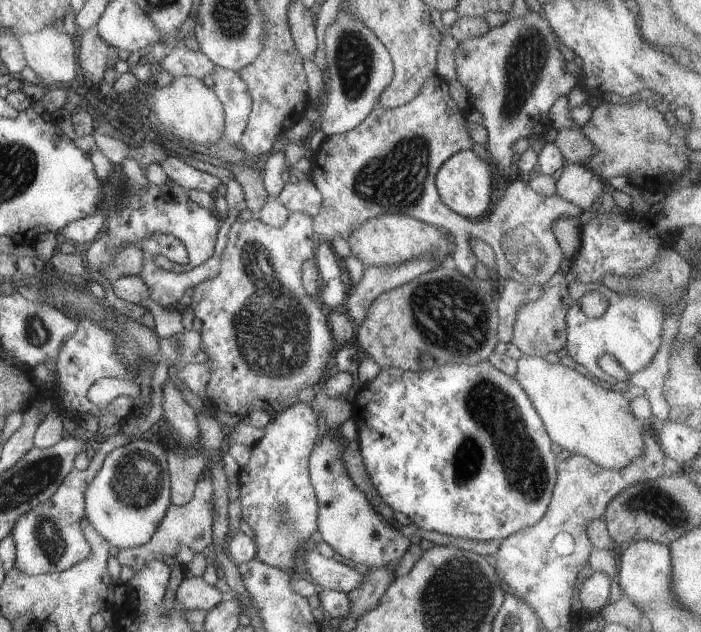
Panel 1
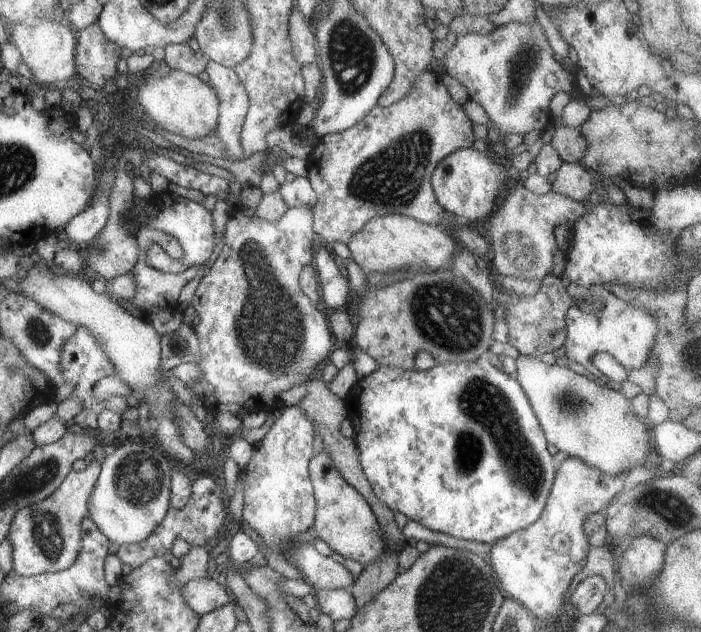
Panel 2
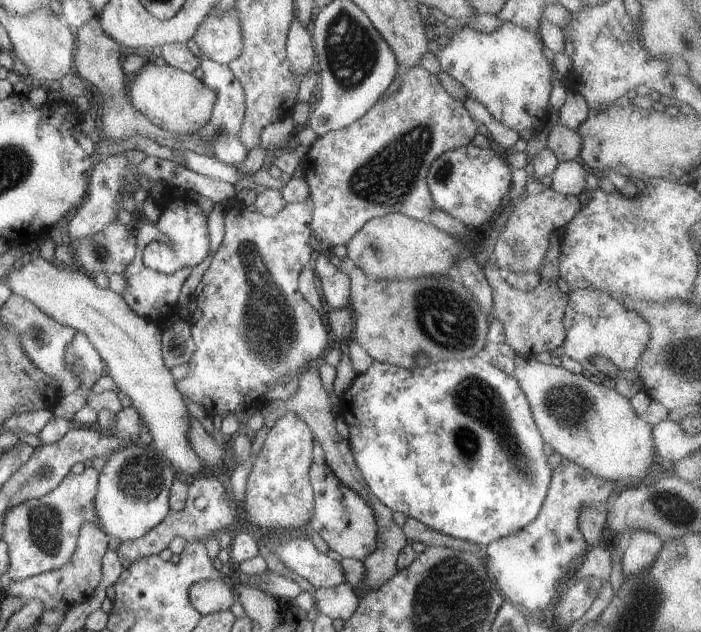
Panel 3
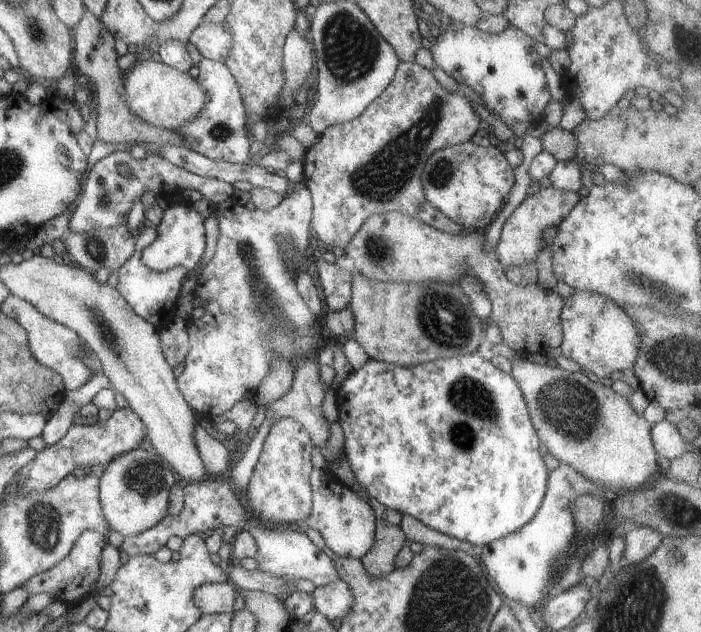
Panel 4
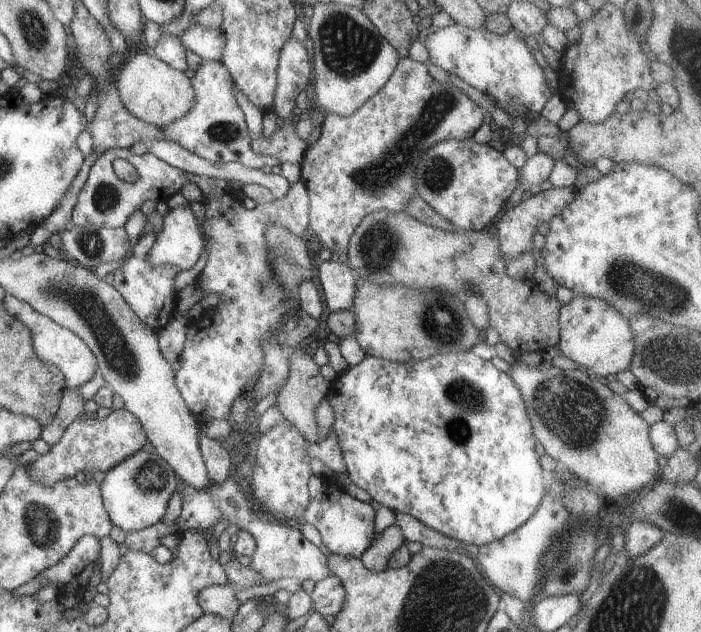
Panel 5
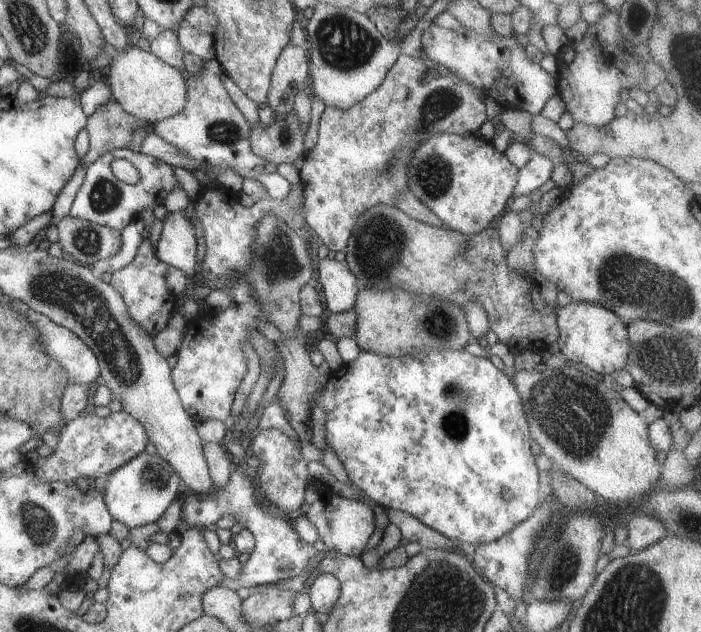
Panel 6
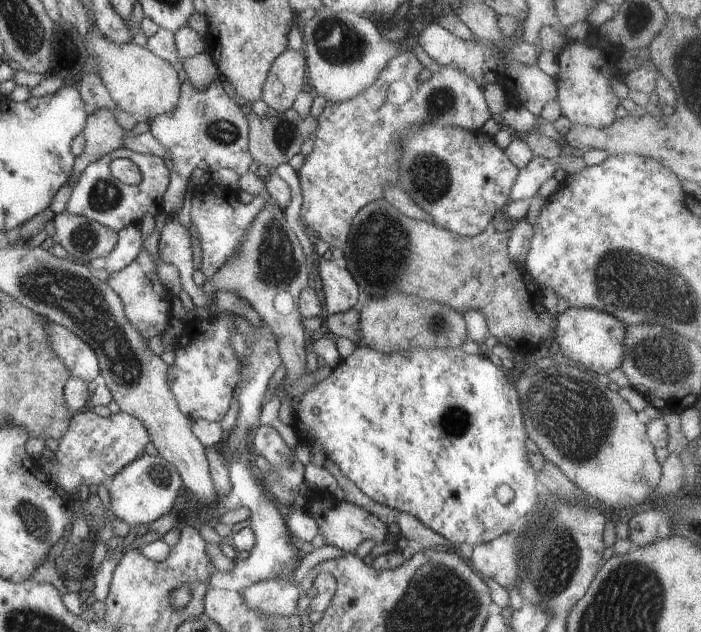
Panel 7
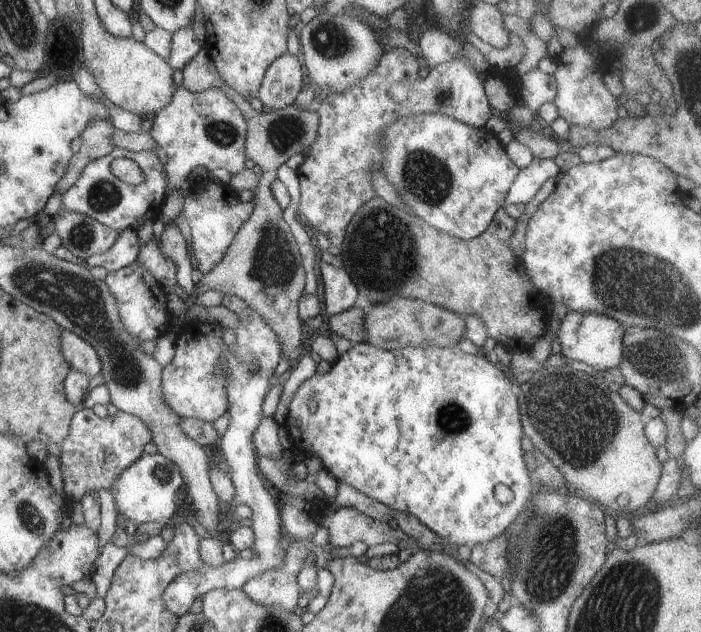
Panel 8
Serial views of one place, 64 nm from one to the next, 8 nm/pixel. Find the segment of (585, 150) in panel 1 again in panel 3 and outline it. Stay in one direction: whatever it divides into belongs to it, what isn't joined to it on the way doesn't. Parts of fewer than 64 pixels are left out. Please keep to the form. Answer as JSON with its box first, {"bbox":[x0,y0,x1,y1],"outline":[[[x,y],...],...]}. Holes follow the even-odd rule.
{"bbox":[546,124,584,161],"outline":[[[555,124],[548,132],[546,145],[559,161],[578,161],[584,146],[577,129]]]}

